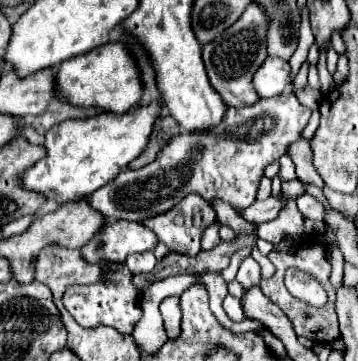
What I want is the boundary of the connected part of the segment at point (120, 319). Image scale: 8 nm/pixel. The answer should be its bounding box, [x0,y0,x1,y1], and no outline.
[64,263,142,335]

